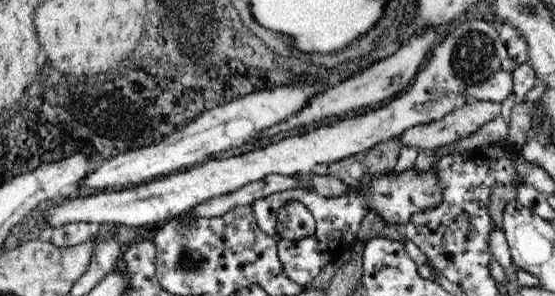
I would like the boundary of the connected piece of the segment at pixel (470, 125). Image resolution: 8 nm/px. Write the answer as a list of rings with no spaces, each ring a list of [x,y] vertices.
[[[471,101],[463,107],[457,107],[451,115],[441,121],[433,121],[427,125],[417,125],[407,129],[401,135],[401,149],[413,147],[419,153],[435,151],[455,139],[467,137],[469,133],[483,127],[487,121],[501,115],[501,105],[491,101]]]

